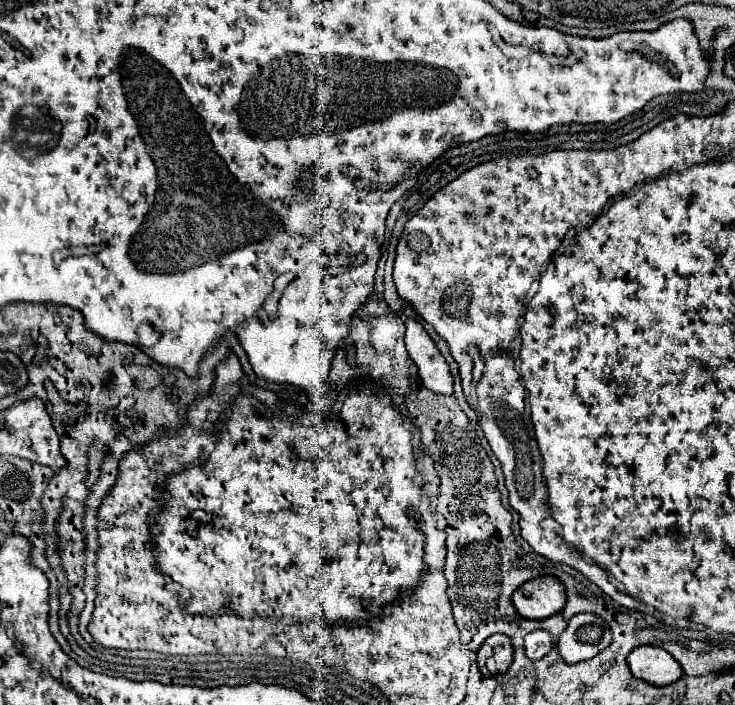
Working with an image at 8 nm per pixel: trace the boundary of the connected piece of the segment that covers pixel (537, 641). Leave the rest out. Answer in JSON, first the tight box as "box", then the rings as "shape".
{"box":[523,630,553,660],"shape":[[[535,630],[533,634],[527,634],[523,648],[529,660],[541,660],[553,648],[551,634],[547,630]]]}

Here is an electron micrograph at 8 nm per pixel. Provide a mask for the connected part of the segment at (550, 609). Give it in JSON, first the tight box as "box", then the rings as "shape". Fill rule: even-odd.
{"box":[513,576,567,620],"shape":[[[555,576],[533,578],[513,592],[515,610],[529,620],[543,620],[563,610],[567,596],[565,586]]]}

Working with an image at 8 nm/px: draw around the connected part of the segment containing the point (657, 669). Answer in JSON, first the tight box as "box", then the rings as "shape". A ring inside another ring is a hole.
{"box":[627,646,683,686],"shape":[[[639,646],[627,656],[631,674],[653,686],[667,686],[683,676],[679,662],[657,646]]]}

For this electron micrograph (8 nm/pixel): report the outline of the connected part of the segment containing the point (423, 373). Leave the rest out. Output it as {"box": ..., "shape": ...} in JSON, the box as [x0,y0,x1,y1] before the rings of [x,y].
{"box":[405,318,453,394],"shape":[[[407,318],[405,326],[407,326],[405,346],[411,360],[419,368],[419,376],[425,388],[439,394],[453,394],[453,376],[451,376],[449,364],[445,362],[443,354],[439,352],[431,336],[413,318]]]}

